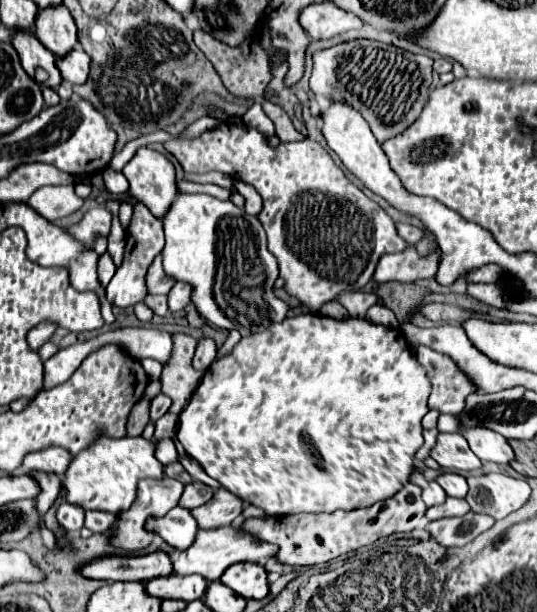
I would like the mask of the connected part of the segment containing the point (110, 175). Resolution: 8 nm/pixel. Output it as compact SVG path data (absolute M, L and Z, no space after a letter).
M113 169L103 171L103 185L109 193L125 193L127 191L127 179Z

